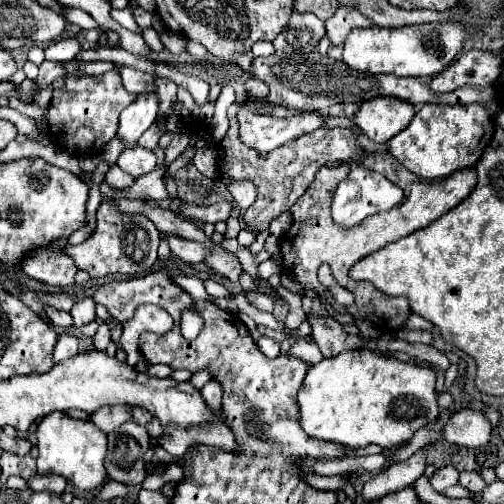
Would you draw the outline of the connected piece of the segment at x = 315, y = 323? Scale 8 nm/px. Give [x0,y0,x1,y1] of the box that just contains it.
[307,313,363,357]

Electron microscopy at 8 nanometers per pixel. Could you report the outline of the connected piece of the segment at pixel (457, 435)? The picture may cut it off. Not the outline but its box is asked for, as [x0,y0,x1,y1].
[443,409,491,447]

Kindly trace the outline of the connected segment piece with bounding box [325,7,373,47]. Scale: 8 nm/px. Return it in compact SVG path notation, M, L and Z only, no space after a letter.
M339 7L337 13L325 21L325 27L327 27L327 39L331 41L331 45L337 45L341 47L347 33L353 29L353 27L371 27L373 23L363 17L357 9L351 9L351 7Z

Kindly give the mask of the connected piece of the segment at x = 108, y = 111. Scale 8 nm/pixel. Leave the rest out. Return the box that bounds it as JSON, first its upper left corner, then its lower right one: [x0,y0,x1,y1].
[47,69,137,155]

